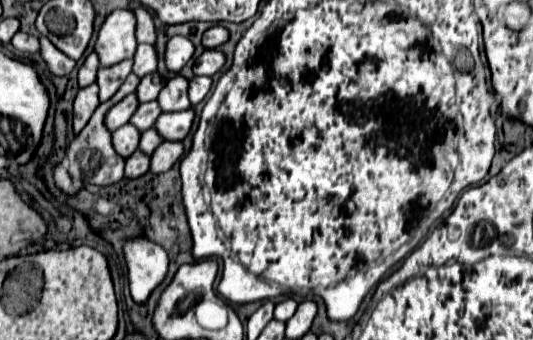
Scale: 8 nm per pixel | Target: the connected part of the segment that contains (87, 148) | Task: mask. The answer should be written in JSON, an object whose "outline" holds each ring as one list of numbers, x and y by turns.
{"outline":[[100,103,96,111,92,113,90,121,86,127,72,139,66,151,66,161,68,161,68,173,74,181,74,185,112,185,118,183,124,177,124,159,118,157,110,145,110,131,102,125,102,117,112,105]]}

